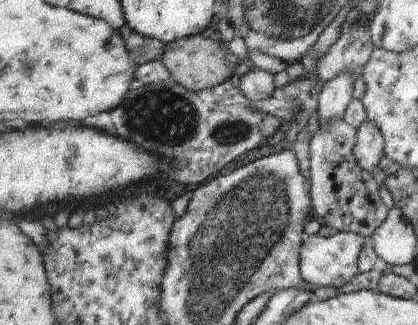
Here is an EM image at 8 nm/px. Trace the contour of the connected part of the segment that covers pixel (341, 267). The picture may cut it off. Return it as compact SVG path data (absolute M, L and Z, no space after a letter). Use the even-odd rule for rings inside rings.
M335 231L331 236L322 238L319 235L304 235L299 246L299 271L303 280L316 288L333 286L341 288L351 278L360 274L357 268L357 258L367 240L354 232Z

